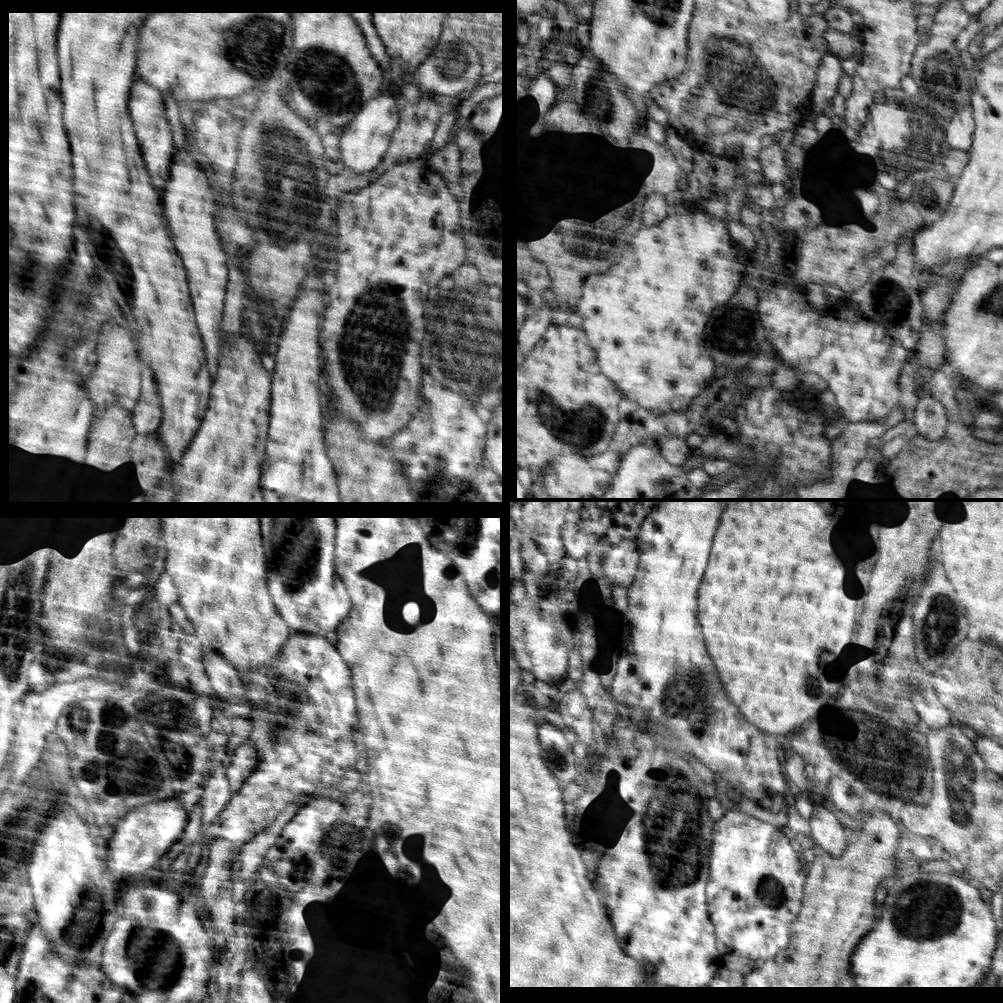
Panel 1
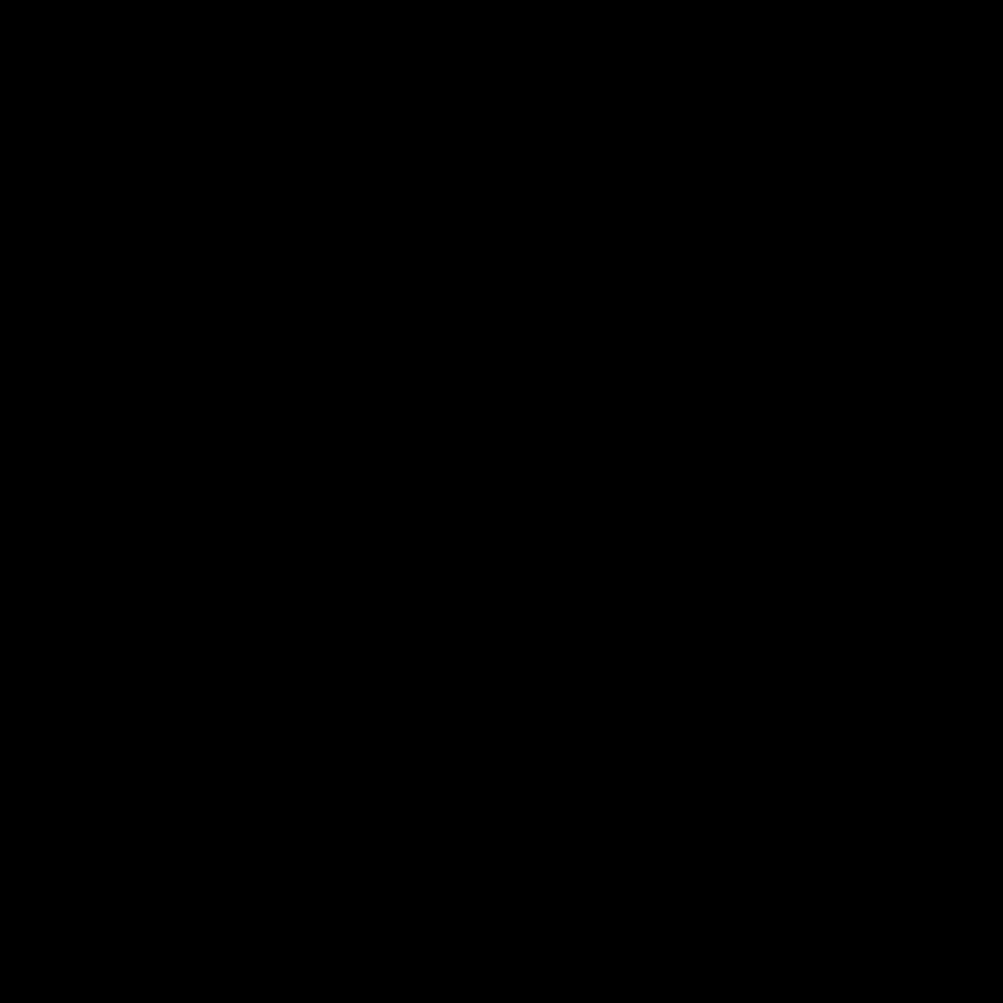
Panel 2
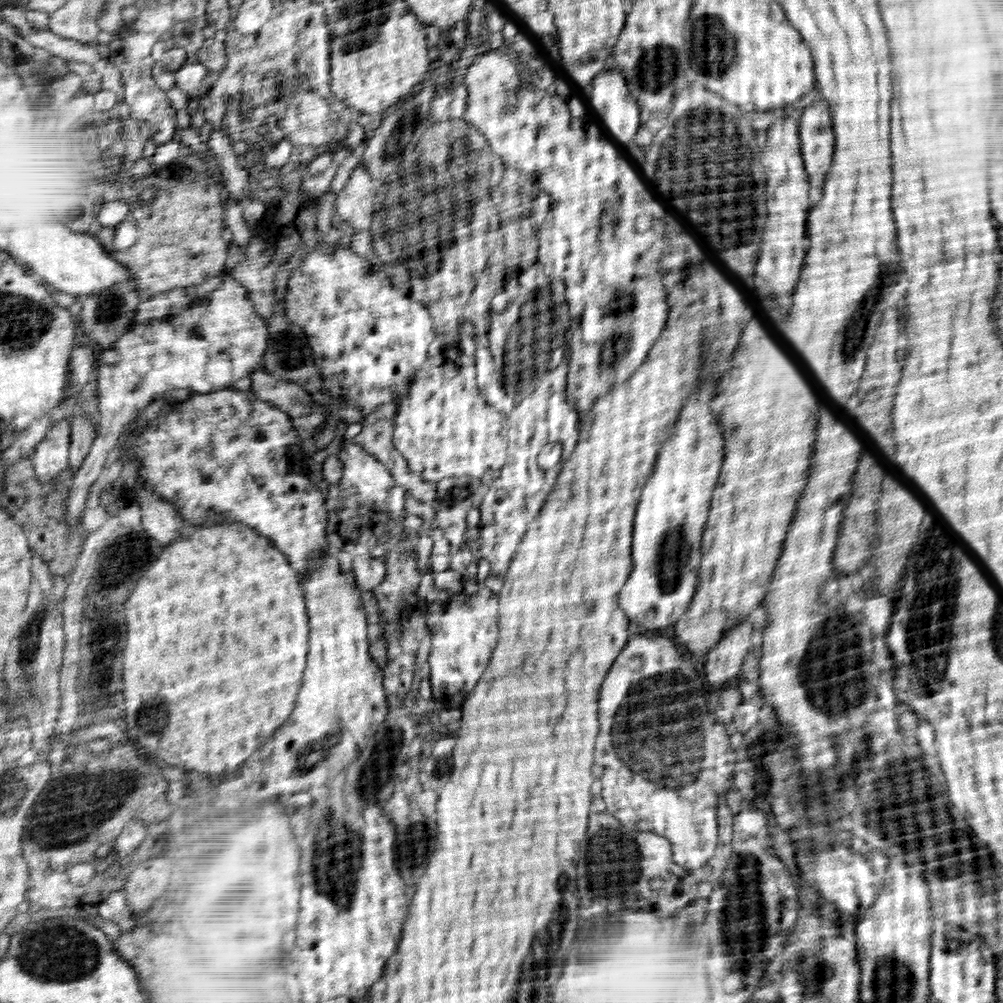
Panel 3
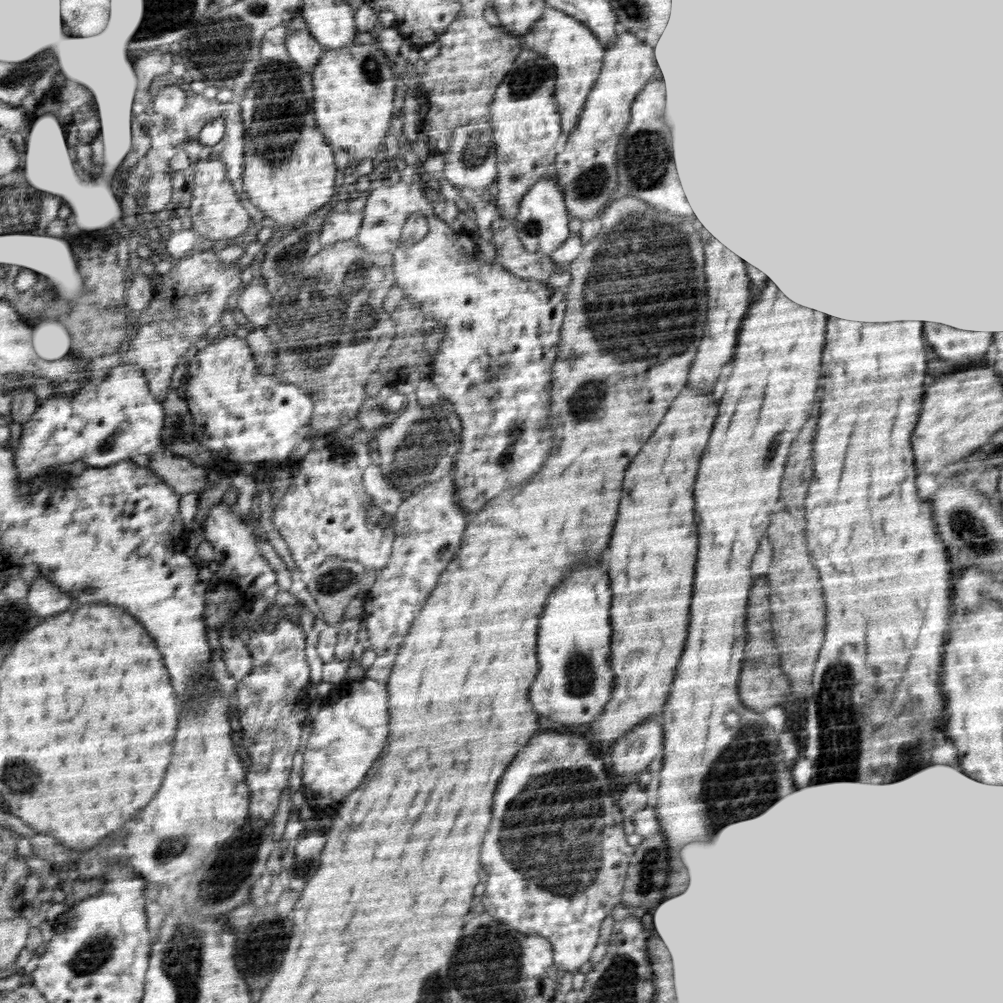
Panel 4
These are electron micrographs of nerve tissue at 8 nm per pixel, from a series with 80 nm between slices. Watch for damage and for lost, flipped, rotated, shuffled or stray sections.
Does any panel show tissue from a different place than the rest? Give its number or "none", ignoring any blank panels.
none

